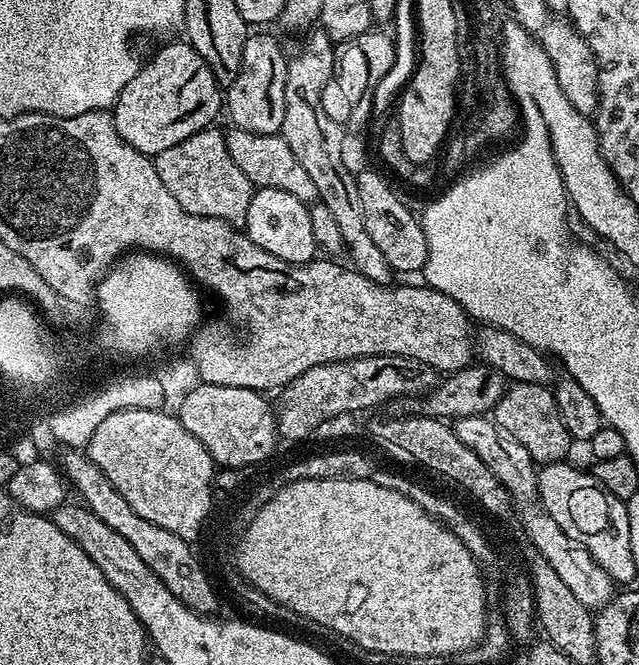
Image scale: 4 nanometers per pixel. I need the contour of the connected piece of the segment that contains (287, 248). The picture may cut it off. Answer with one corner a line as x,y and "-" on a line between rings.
256,188
250,198
250,210
246,210
243,227
255,244
262,246
274,258
282,258
287,264
311,264
318,256
318,245
310,230
309,205
286,190

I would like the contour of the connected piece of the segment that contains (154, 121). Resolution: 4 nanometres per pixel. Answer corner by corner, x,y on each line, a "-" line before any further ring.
187,42
168,44
149,64
145,63
140,73
126,84
111,109
112,121
122,139
134,146
134,150
153,158
162,150
170,150
170,146
178,146
178,142
209,127
219,112
221,115
222,85
210,70
206,58
202,58
202,54

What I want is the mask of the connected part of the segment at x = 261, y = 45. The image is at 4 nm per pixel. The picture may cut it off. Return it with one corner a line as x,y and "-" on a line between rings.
268,30
253,31
242,46
240,69
226,88
226,116
237,128
254,134
279,133
286,110
286,78
288,77
288,56

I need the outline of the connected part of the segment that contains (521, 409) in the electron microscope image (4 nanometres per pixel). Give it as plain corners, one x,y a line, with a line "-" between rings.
513,383
496,403
494,419
498,426
510,430
510,434
526,446
537,465
559,464
567,457
564,455
568,447
573,447
573,438
562,422
553,389
543,384

